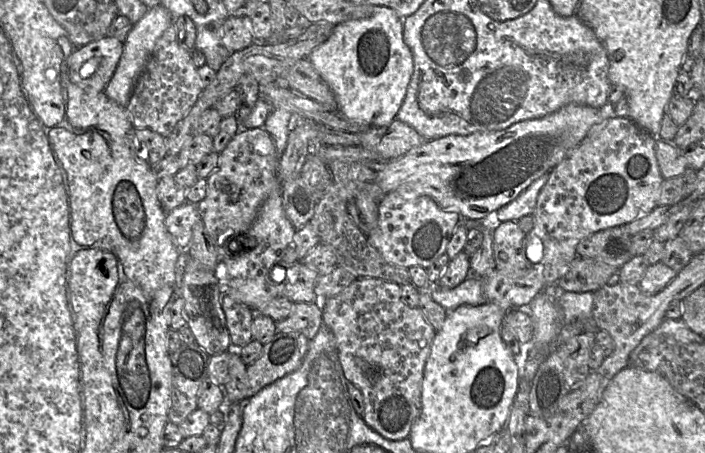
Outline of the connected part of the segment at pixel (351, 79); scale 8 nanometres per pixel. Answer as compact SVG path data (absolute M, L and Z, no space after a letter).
M377 7L372 15L362 19L352 19L347 20L342 23L337 24L329 38L313 49L308 56L309 61L322 77L322 79L328 84L331 91L333 92L338 109L344 114L348 119L354 121L360 125L366 125L368 127L385 127L388 126L394 119L397 118L397 113L404 101L407 93L408 85L410 83L412 73L413 73L413 55L410 48L404 41L403 37L403 18L401 18L394 10L387 7Z

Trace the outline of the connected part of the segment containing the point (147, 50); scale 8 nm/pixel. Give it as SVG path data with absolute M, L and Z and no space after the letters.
M161 4L149 8L146 14L134 24L124 42L124 50L117 68L103 91L108 98L120 106L127 107L135 84L144 70L157 40L174 22L174 18L170 11Z

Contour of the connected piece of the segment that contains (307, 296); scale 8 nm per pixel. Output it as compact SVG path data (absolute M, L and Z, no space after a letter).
M297 261L287 266L287 273L285 273L284 281L278 284L278 297L285 297L291 302L319 302L315 293L315 285L319 273L314 269L308 267L301 261Z

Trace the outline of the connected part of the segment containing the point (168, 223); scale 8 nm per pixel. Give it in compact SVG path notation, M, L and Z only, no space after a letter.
M185 202L166 213L165 226L177 246L186 250L192 239L194 225L201 220L198 206Z

